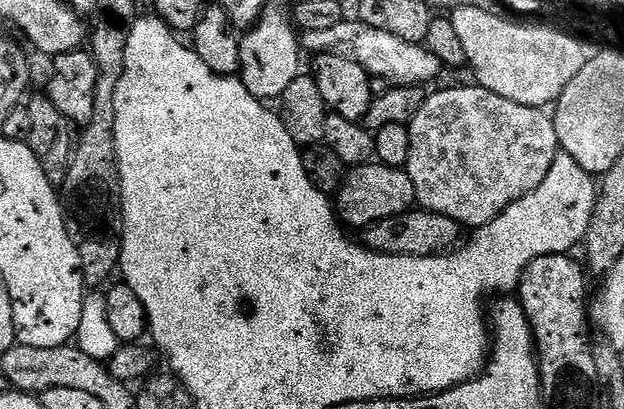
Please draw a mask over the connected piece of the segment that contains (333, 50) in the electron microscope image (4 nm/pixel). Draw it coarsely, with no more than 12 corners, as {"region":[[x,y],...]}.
{"region":[[360,20],[304,31],[310,55],[355,60],[374,79],[430,84],[443,67],[428,46]]}

